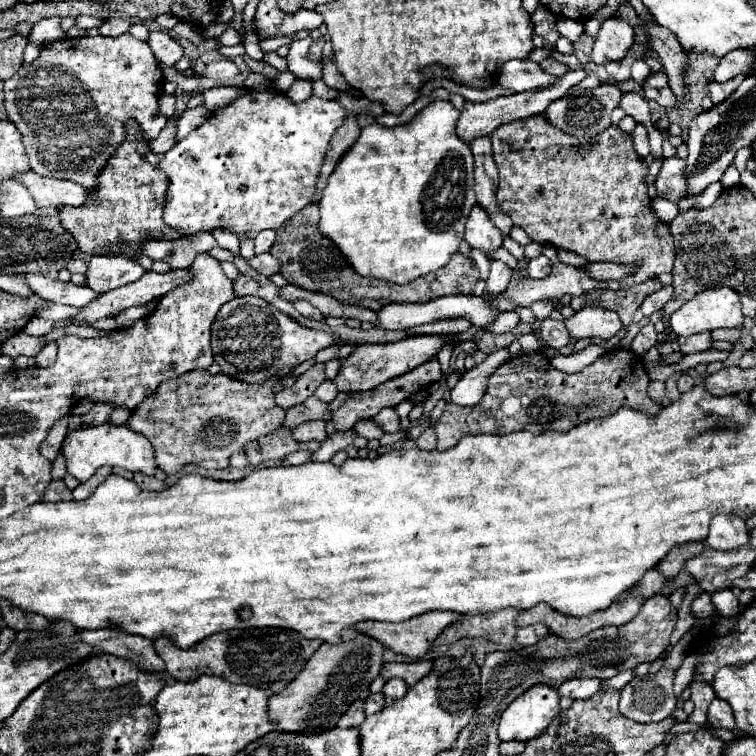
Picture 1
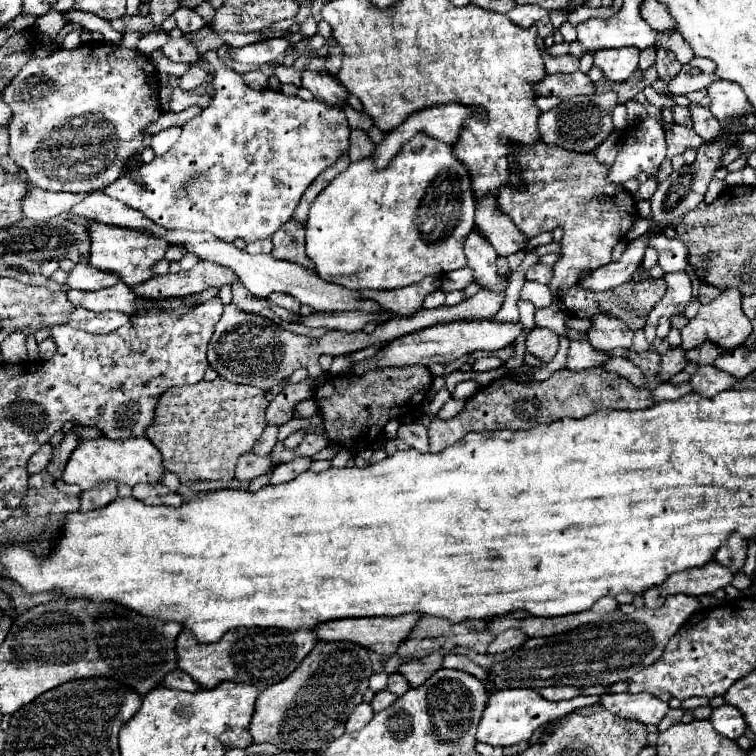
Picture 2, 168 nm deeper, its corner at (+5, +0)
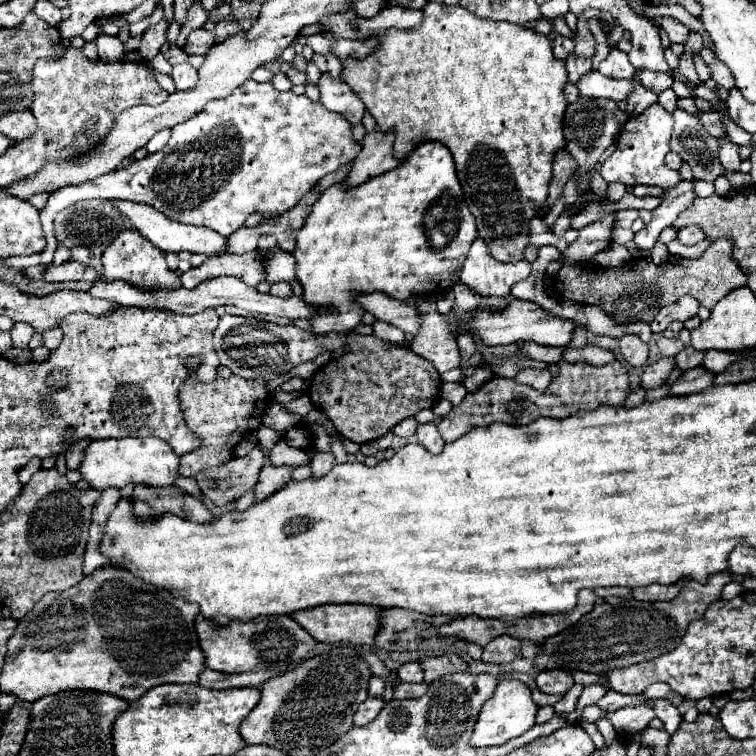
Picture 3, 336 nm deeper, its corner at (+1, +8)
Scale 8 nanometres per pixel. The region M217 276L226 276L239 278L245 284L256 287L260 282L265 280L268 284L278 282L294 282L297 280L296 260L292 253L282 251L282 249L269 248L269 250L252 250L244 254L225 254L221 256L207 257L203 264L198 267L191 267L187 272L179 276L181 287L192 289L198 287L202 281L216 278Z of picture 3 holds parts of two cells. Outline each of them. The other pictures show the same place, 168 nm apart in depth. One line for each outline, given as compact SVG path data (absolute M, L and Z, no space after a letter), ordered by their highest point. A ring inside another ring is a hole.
M278 247L269 250L257 249L257 262L262 264L264 280L270 285L297 280L296 260L292 253L282 251Z
M257 250L244 254L225 254L207 257L203 264L191 267L179 276L181 287L192 289L202 281L226 276L239 278L245 284L256 287L264 280L263 266L257 262Z

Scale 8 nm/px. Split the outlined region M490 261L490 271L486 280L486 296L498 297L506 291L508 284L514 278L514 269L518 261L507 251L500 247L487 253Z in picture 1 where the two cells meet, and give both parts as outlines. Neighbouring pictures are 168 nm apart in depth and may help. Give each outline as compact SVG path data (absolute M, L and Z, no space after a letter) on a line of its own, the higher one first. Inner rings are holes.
M500 247L496 248L496 250L490 251L487 253L488 259L490 263L494 263L494 261L500 261L500 263L506 264L508 268L516 269L518 266L518 261L507 251L506 248Z
M500 261L490 263L490 271L486 280L486 296L498 297L506 291L508 284L514 278L514 269L508 268L506 264Z

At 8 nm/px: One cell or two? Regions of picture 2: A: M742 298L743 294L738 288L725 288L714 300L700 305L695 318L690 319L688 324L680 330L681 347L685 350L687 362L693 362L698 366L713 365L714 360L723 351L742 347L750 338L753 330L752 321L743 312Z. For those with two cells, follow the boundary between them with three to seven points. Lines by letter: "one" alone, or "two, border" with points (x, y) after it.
A: two, border (723, 350), (713, 343), (704, 342), (685, 351)

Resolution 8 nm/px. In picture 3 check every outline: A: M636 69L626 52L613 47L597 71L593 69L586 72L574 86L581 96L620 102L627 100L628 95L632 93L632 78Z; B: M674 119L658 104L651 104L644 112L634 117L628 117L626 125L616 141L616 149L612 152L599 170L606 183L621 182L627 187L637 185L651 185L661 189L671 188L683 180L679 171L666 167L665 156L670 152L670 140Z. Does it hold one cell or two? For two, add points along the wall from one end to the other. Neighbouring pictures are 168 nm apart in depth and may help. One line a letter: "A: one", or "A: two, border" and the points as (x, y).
A: two, border (597, 71), (610, 77), (631, 79)
B: one

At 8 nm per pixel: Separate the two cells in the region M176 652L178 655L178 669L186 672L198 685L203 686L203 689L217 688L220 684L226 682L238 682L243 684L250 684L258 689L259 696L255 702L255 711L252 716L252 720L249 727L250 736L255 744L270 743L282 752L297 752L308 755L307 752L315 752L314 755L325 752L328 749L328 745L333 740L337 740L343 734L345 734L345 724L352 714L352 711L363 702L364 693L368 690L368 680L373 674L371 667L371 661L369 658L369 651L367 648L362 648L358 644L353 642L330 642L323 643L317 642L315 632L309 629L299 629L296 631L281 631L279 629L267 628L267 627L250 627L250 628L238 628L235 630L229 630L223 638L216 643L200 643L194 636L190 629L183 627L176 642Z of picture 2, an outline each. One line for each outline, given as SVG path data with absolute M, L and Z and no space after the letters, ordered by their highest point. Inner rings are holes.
M183 627L176 642L178 669L186 672L203 689L217 688L226 682L250 684L264 689L288 678L317 643L313 630L281 631L267 627L229 630L216 643L200 643L190 629Z
M317 642L310 655L302 660L288 678L259 691L249 727L253 743L270 743L277 751L305 755L308 755L307 752L315 752L314 755L325 752L330 742L345 734L345 724L352 711L363 702L364 693L369 686L368 680L372 674L367 648L362 648L353 642Z

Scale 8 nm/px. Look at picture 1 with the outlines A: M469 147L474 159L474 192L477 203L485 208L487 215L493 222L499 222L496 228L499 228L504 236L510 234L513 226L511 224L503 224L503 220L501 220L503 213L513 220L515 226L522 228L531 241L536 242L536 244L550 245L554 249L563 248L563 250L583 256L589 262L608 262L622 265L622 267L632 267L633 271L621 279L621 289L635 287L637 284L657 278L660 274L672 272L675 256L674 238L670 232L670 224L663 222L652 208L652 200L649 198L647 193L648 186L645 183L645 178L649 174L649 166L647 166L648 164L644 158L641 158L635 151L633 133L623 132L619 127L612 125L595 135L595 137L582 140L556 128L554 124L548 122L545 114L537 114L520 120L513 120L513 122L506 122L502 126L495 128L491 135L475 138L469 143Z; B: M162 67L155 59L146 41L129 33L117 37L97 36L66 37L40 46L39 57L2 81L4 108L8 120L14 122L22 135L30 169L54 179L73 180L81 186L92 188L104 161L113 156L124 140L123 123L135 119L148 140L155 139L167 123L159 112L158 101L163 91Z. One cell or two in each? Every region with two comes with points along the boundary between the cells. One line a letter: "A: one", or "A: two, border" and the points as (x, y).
A: two, border (490, 135), (492, 157), (497, 169), (497, 185), (494, 196), (496, 206), (502, 213)
B: one

